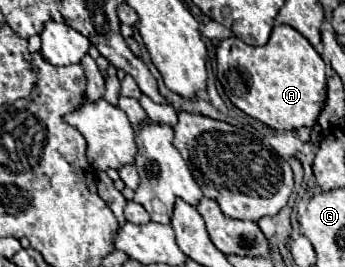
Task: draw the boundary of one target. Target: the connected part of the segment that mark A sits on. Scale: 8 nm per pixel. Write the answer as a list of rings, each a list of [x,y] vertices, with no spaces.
[[[275,25],[267,45],[251,47],[239,37],[217,45],[217,69],[225,75],[225,93],[243,113],[277,129],[313,127],[327,99],[325,63],[313,45],[293,27]]]

